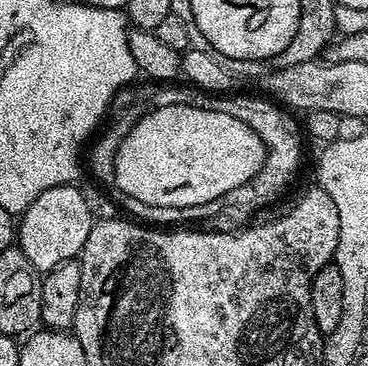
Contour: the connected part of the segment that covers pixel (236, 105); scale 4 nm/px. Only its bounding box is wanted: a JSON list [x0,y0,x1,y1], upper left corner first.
[90,81,303,220]

